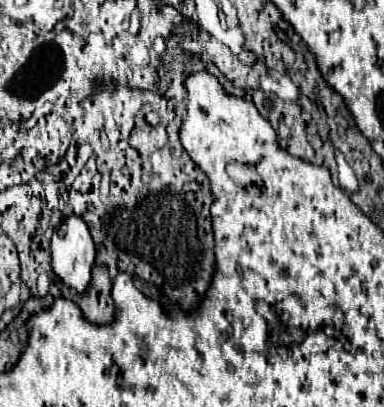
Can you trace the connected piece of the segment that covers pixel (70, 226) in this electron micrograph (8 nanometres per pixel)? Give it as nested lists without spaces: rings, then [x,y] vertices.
[[[71,215],[53,233],[51,239],[53,273],[77,293],[83,293],[91,283],[91,267],[95,261],[95,245],[81,217]]]

